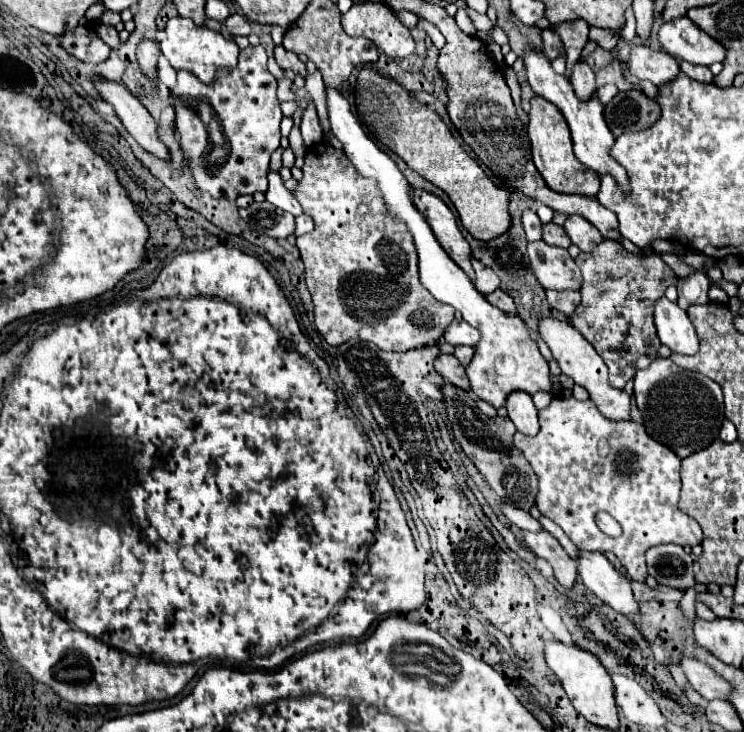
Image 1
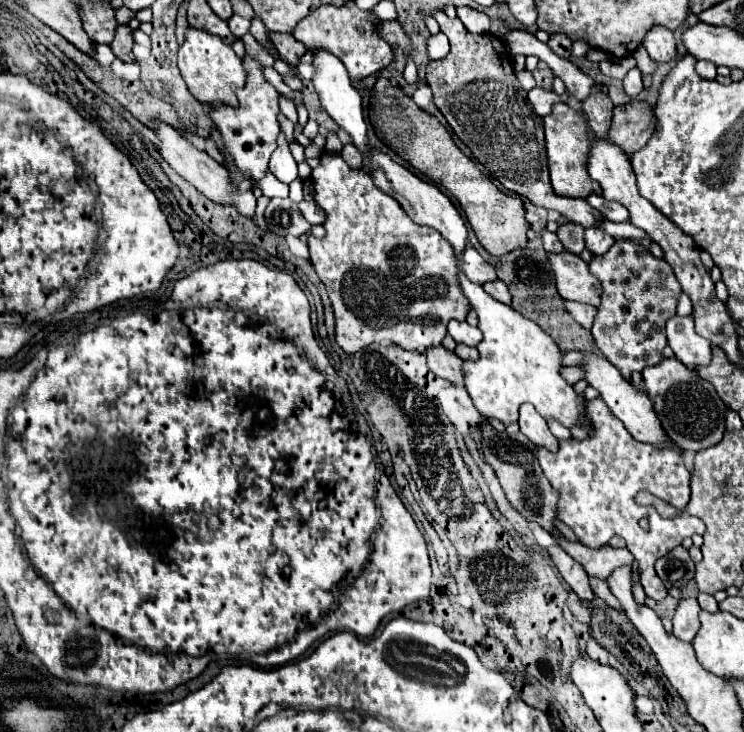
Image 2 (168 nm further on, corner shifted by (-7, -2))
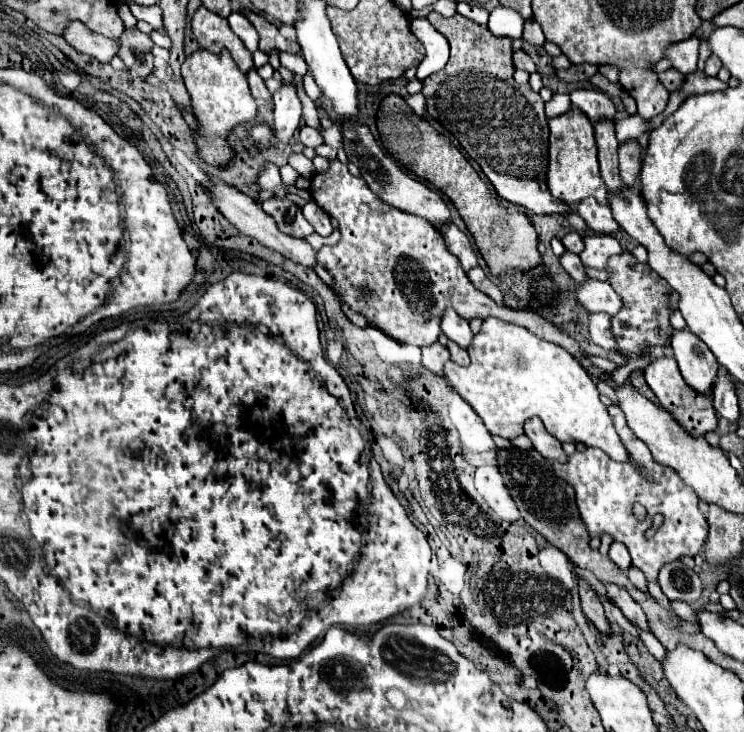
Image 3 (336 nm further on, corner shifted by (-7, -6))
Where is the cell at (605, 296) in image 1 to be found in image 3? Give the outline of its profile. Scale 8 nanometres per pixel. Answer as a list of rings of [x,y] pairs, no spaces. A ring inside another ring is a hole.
[[[632,252],[616,254],[606,264],[608,284],[622,298],[622,308],[616,316],[612,316],[612,334],[616,340],[616,350],[626,360],[642,360],[648,356],[650,346],[664,346],[672,334],[670,316],[678,310],[680,294],[664,284],[664,278],[656,276],[648,264],[642,264],[634,258]]]

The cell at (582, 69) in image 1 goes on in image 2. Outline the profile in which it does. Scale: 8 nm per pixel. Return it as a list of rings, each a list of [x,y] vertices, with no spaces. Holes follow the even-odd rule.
[[[594,88],[588,100],[582,102],[582,112],[586,114],[592,134],[596,138],[606,138],[610,122],[612,122],[612,110],[614,110],[612,100],[608,96],[602,96],[598,88]]]

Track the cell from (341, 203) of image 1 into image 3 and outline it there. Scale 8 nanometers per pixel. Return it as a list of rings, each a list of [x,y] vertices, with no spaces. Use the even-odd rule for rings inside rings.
[[[332,160],[326,172],[312,176],[310,194],[314,202],[328,212],[330,218],[338,220],[340,230],[338,244],[322,246],[316,252],[316,262],[330,274],[340,300],[348,304],[352,312],[364,316],[370,326],[378,328],[400,344],[414,344],[422,348],[438,342],[442,332],[440,320],[448,308],[456,310],[456,314],[460,314],[464,320],[496,316],[500,320],[524,324],[524,328],[536,332],[540,338],[560,344],[574,356],[578,354],[590,376],[606,380],[612,388],[616,388],[616,384],[602,370],[592,368],[584,360],[586,354],[582,354],[578,344],[562,330],[532,310],[498,306],[490,296],[484,296],[480,290],[476,290],[460,268],[460,260],[456,260],[456,256],[452,256],[448,250],[440,230],[420,220],[420,216],[400,212],[398,208],[382,202],[366,186],[366,182],[362,178],[354,178],[340,160]]]

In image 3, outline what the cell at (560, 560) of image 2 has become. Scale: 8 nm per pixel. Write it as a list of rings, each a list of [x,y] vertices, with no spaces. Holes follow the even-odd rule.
[[[576,578],[576,582],[580,584],[580,602],[582,602],[582,612],[586,614],[586,618],[602,632],[608,630],[608,620],[604,616],[604,608],[596,596],[596,592],[590,586],[582,586],[582,580]]]

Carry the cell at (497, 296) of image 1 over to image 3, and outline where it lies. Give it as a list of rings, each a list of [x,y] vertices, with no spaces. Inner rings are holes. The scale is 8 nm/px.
[[[474,268],[472,272],[468,272],[468,278],[472,280],[472,284],[474,284],[480,292],[488,294],[496,304],[504,304],[504,294],[502,294],[500,288],[484,274],[482,268]]]

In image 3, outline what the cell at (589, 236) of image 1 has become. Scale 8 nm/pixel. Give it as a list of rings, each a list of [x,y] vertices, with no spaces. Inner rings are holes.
[[[588,234],[584,236],[584,244],[586,248],[580,254],[582,264],[596,270],[604,270],[608,258],[622,252],[620,242],[614,236],[606,236],[606,234]]]

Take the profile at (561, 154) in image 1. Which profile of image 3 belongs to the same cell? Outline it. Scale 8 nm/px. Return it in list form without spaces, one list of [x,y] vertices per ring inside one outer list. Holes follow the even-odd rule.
[[[570,108],[568,112],[548,120],[549,162],[548,190],[554,198],[566,204],[578,204],[580,200],[594,196],[600,204],[608,204],[608,188],[600,178],[600,168],[596,160],[596,142],[592,132],[592,122],[578,108]]]

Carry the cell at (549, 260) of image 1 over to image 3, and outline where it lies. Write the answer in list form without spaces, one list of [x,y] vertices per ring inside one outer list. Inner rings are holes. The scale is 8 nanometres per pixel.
[[[586,278],[584,282],[576,282],[572,294],[574,294],[576,302],[582,308],[586,308],[588,312],[604,312],[604,314],[614,316],[622,306],[622,300],[612,290],[612,286],[608,282],[600,282],[594,278]]]

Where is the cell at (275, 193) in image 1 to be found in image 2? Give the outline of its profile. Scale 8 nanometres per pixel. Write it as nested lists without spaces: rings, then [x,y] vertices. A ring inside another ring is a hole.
[[[280,132],[278,136],[278,148],[274,150],[272,158],[270,158],[270,170],[274,172],[274,176],[286,184],[290,184],[294,178],[298,178],[298,168],[296,168],[296,160],[290,154],[288,148],[288,140],[284,136],[284,132]]]

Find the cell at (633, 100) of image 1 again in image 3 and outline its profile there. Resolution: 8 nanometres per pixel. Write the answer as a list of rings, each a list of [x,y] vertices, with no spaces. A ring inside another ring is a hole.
[[[626,140],[618,148],[618,160],[620,160],[620,178],[624,184],[636,186],[638,174],[640,174],[640,162],[642,162],[642,148],[638,140]]]

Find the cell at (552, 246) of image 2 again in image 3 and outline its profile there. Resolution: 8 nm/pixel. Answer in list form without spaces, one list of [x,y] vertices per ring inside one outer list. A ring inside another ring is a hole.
[[[564,252],[564,254],[560,256],[560,264],[562,264],[562,268],[564,268],[576,282],[580,282],[580,280],[586,278],[586,274],[584,274],[584,266],[582,266],[582,260],[580,260],[578,254]]]

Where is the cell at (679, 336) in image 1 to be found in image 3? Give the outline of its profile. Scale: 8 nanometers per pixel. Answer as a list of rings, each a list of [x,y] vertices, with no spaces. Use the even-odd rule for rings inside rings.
[[[684,328],[674,330],[672,350],[686,384],[704,394],[712,386],[718,372],[718,360],[714,358],[710,348]]]

